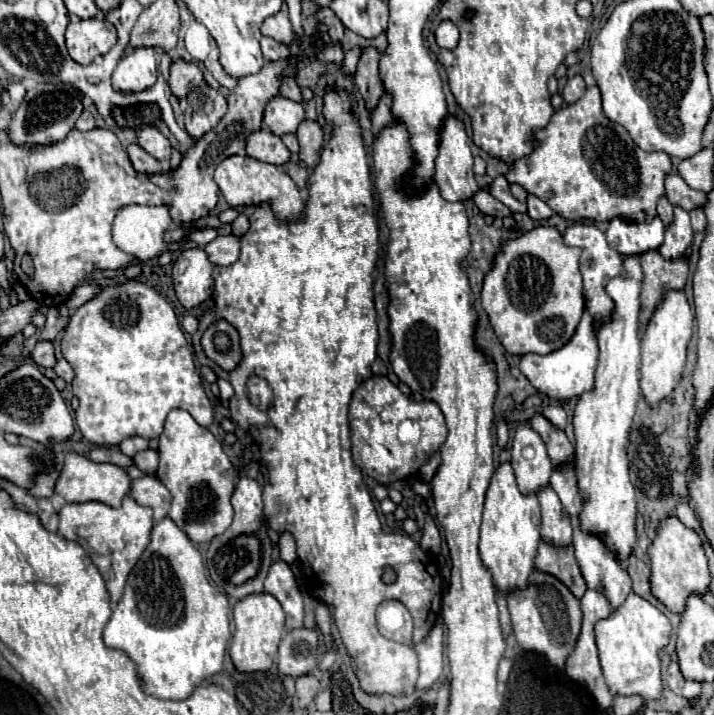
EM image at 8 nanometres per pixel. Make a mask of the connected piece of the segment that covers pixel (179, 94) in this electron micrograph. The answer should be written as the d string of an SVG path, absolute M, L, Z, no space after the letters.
M184 60L172 62L168 84L170 84L172 94L174 94L178 100L186 98L188 92L190 92L192 88L200 86L202 82L204 82L202 70L200 70L196 64L190 64L190 62L184 62Z

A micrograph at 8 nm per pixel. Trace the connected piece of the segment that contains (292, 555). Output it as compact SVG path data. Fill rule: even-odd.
M288 532L280 534L280 556L288 566L294 566L296 560L296 544L292 540L292 536L288 536Z

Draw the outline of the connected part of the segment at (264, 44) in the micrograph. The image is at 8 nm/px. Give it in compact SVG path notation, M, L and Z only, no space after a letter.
M262 38L260 40L260 48L262 48L262 54L266 60L280 60L280 58L288 58L290 50L288 46L272 40L272 38Z

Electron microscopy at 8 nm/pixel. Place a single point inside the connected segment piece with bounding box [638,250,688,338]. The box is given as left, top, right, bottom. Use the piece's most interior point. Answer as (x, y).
(661, 276)

